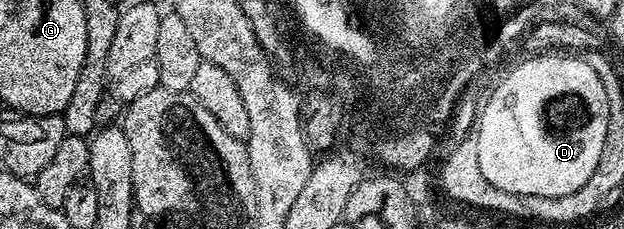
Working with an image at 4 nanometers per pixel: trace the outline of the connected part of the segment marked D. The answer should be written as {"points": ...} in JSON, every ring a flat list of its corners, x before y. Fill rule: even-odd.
{"points":[[535,55,533,61,525,67,519,67,516,75,511,75,508,83,500,86,500,91,490,91,487,96,488,104,480,115,480,128,474,131,474,138,478,141,478,169,482,169,482,177,494,185,494,189,502,189,511,195,533,195,534,197,564,197,581,189,590,175,598,166,598,157,602,157,602,141,606,139,606,125,608,124,608,102,606,89,602,89,602,81,598,73,588,64,587,58,579,55]]}

